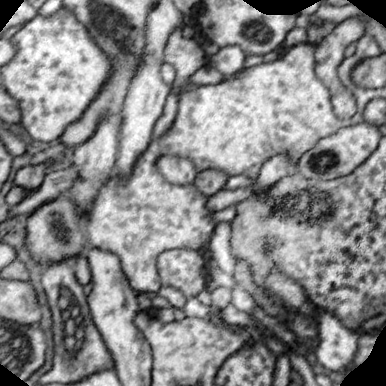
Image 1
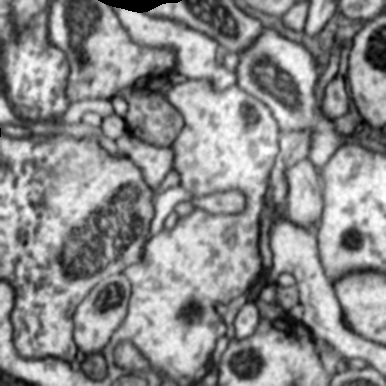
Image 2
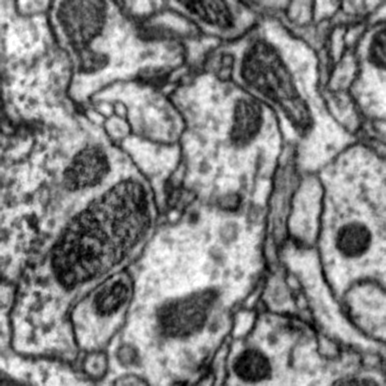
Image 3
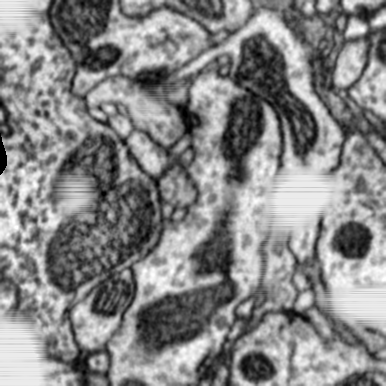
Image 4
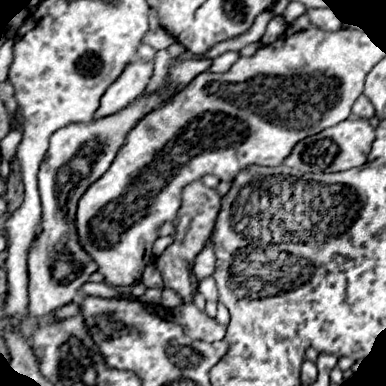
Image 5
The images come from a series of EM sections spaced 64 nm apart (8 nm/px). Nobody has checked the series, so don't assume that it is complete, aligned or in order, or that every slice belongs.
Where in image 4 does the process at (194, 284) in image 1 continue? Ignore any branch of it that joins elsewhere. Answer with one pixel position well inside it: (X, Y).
(164, 123)

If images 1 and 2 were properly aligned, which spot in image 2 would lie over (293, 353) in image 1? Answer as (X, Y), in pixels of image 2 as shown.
(17, 125)

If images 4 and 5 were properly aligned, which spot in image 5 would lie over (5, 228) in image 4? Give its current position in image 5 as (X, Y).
(368, 270)

